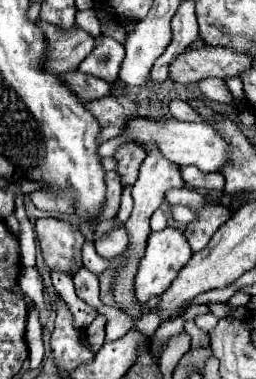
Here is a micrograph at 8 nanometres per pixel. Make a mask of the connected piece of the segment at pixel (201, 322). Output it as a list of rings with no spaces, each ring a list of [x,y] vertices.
[[[211,312],[199,315],[195,318],[196,325],[206,332],[210,332],[211,330],[213,330],[214,327],[217,326],[218,321],[219,318],[217,318]]]

